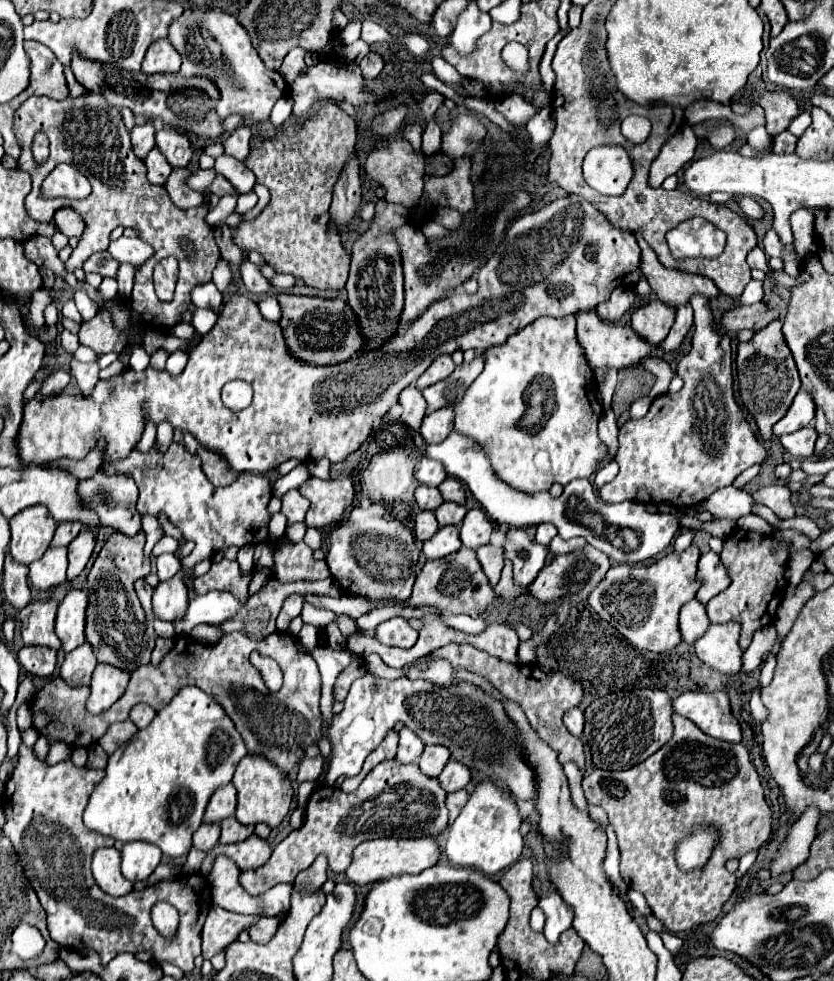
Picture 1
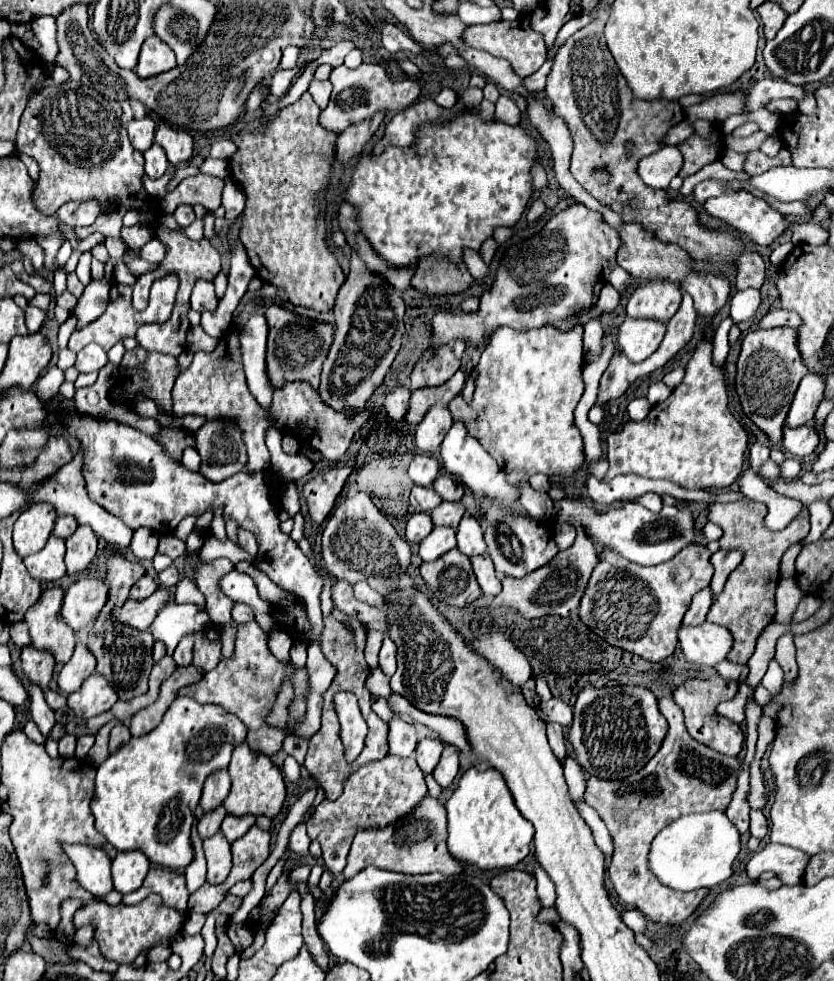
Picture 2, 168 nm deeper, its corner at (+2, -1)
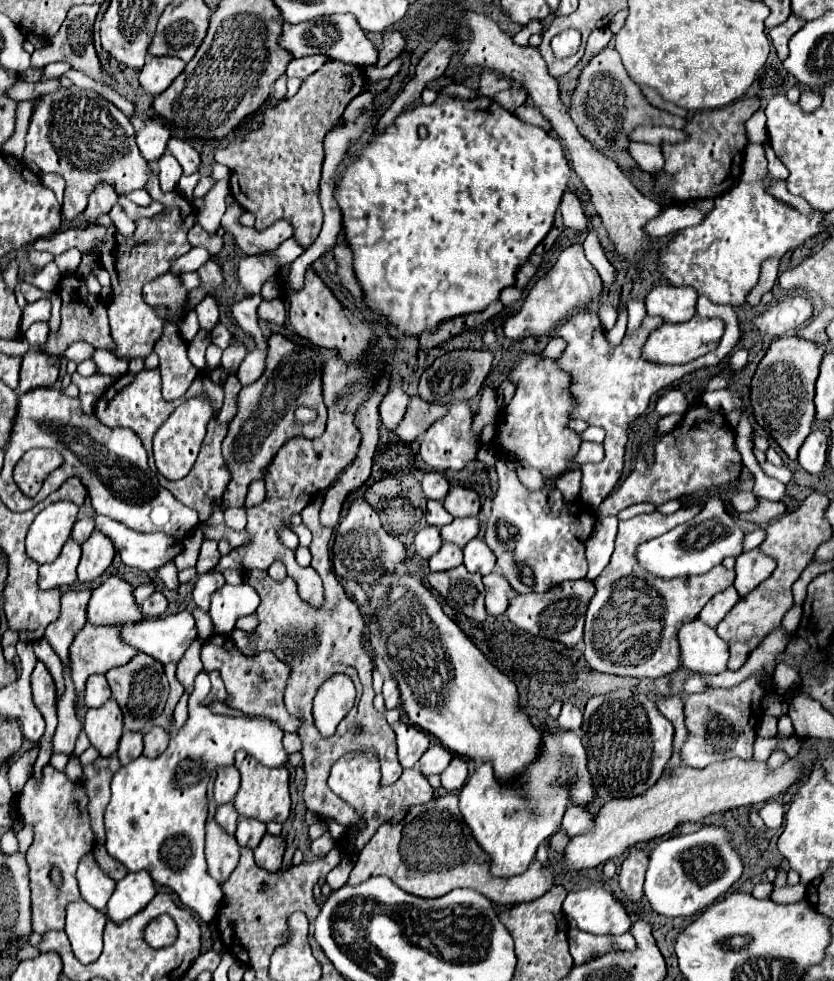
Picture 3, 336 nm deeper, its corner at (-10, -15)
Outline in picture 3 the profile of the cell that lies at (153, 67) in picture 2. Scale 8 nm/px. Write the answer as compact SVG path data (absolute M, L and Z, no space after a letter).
M149 58L139 72L139 84L145 92L157 96L171 86L171 82L183 72L185 62L179 58Z

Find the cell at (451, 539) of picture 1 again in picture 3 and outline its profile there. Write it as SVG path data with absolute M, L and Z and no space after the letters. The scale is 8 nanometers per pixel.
M445 542L437 554L433 554L429 558L429 568L435 570L435 572L441 572L441 570L451 570L455 566L463 564L463 554L461 554L461 548L455 546L455 544L449 544Z

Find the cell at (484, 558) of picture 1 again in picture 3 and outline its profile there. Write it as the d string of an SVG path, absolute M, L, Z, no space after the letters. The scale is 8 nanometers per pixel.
M493 572L493 574L483 576L483 584L485 584L487 614L491 614L491 616L503 614L507 610L507 604L509 604L509 592L511 592L509 582L501 574Z

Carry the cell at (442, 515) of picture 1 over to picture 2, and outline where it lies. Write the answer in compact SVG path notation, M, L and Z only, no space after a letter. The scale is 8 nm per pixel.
M441 502L441 506L437 506L431 512L431 518L433 518L435 526L457 528L463 514L465 514L465 506L461 502Z

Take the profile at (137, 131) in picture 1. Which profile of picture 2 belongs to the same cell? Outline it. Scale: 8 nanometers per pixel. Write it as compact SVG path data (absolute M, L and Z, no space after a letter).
M149 116L143 120L129 122L127 130L129 130L129 140L135 146L135 150L145 152L147 148L151 148L153 136L155 136L155 122Z

